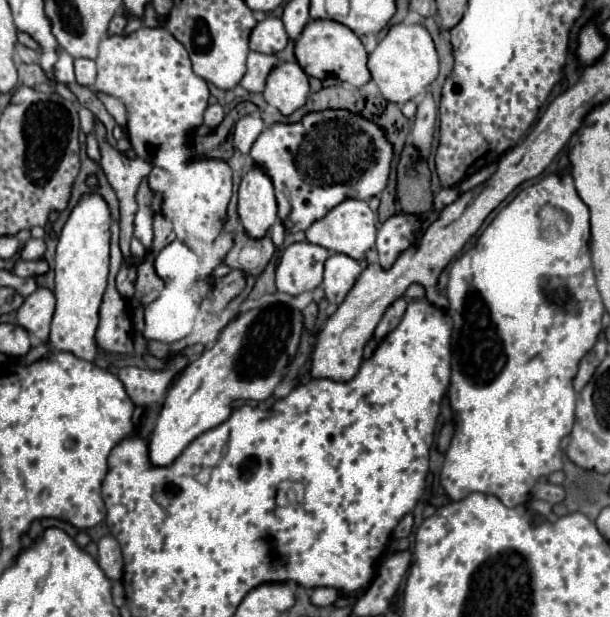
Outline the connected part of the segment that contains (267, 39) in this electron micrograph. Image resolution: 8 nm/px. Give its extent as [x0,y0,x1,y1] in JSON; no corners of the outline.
[250,17,288,53]

